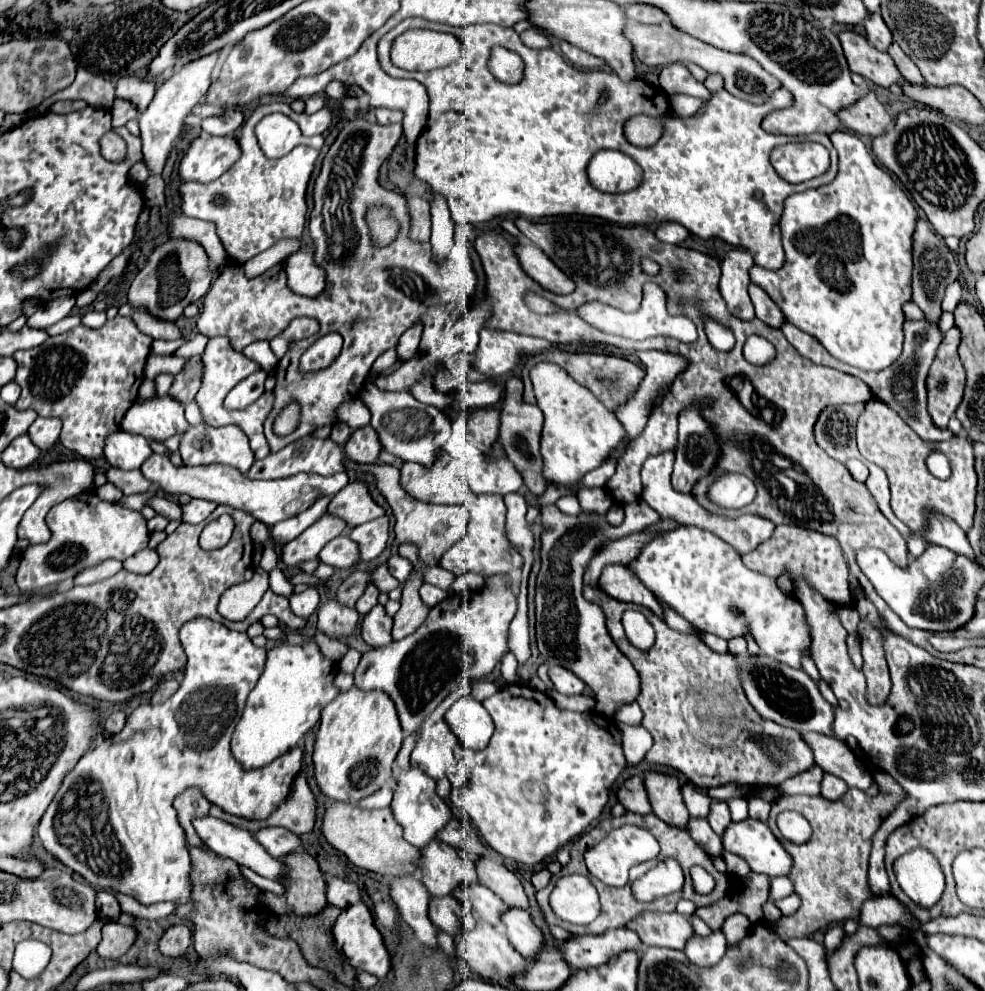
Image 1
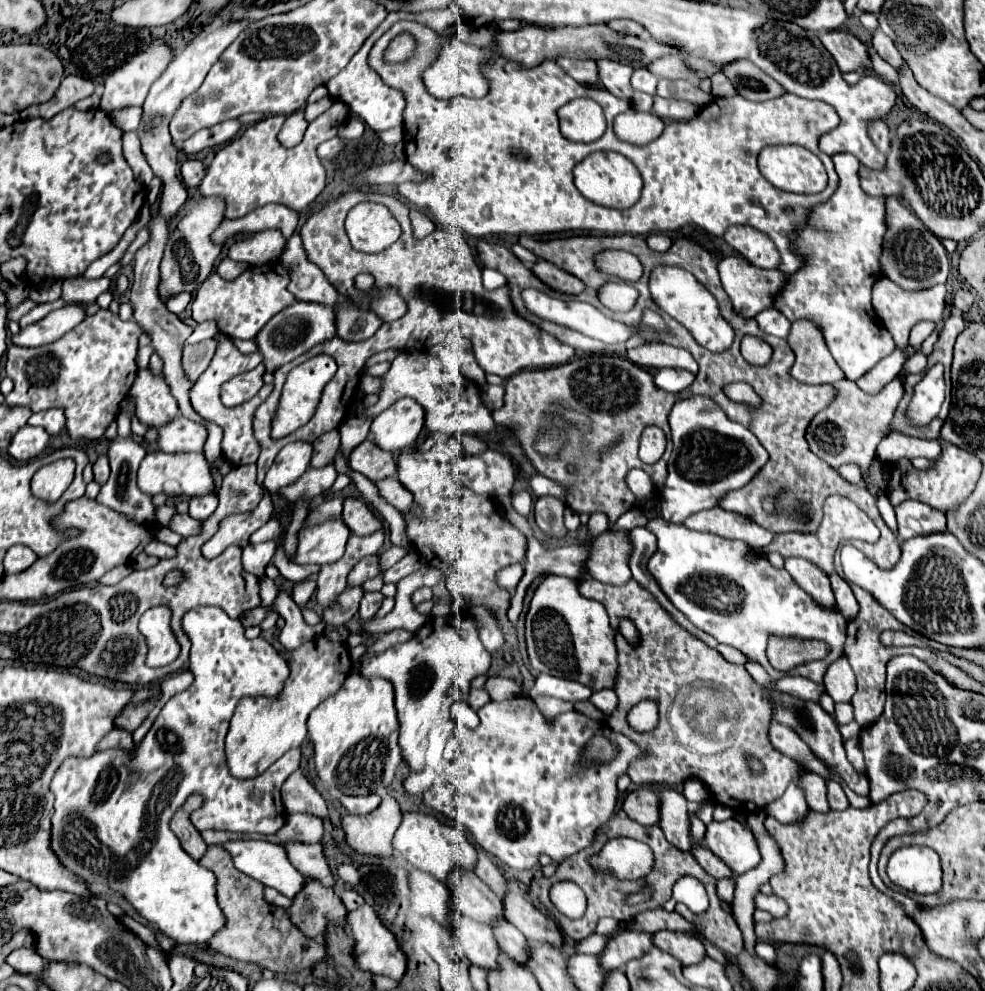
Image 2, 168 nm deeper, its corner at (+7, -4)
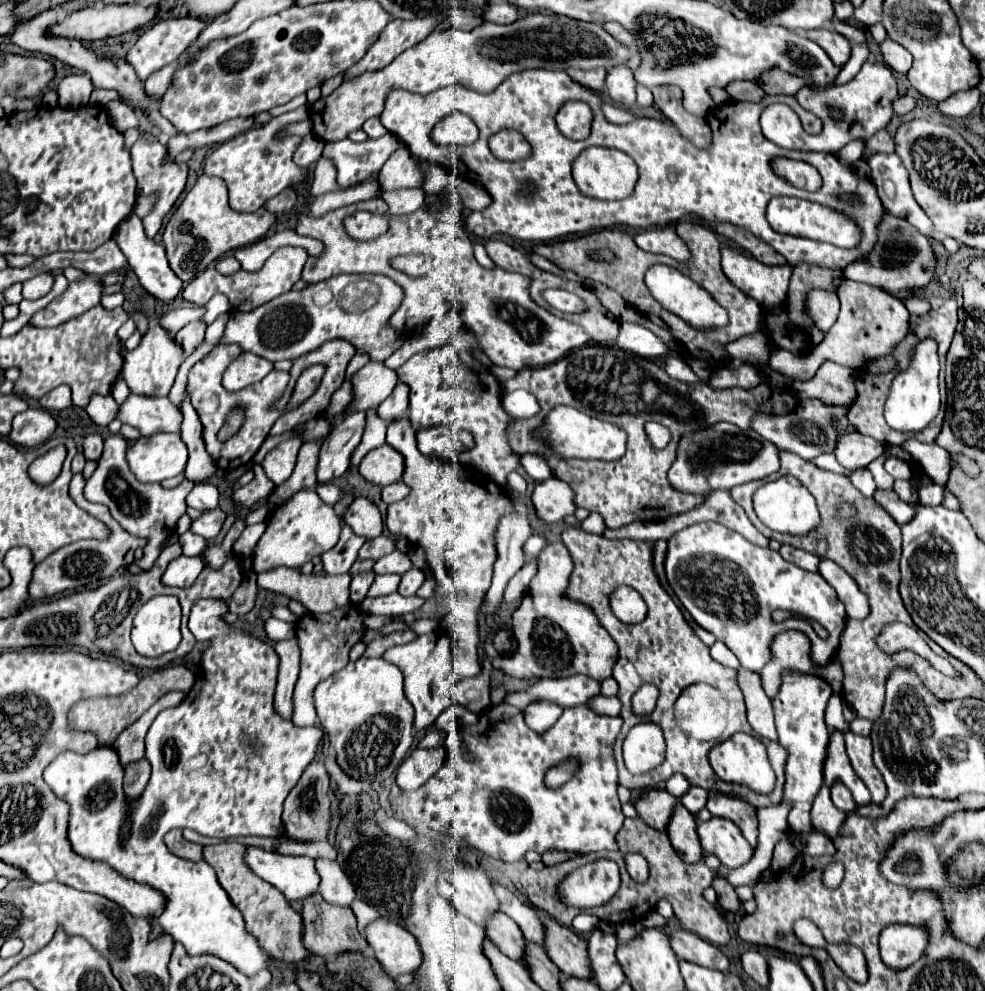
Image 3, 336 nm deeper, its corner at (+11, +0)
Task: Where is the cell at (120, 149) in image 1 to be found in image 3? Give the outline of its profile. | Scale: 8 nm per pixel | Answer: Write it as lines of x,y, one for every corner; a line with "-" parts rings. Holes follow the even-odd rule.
169,18
169,20
159,20
155,22
155,26
151,26
149,30
145,30
139,40
135,42
135,46
127,52
125,60
135,68
137,78
141,78
141,82
147,80
147,76
151,72
155,72
157,68
173,62
197,36
199,32
205,28
207,22
201,22
197,18

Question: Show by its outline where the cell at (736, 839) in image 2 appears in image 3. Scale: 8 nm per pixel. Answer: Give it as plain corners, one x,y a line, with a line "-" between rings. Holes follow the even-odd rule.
713,816
707,822
697,824
697,834
705,852
715,854
725,868
737,868
751,860
753,848
741,836
739,828
727,820

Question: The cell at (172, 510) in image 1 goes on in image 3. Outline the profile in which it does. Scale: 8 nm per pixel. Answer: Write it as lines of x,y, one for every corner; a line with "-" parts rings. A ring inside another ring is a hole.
215,508
211,512
203,512
197,520
191,522
191,532
203,536
205,540
215,538
223,526
225,520
225,512
221,508

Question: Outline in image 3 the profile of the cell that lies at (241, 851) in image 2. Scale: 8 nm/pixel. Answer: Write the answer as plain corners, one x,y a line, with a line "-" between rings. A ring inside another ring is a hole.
249,846
245,864
261,880
281,890
287,900
303,900
317,892
319,876
315,874
313,860
307,856
285,856
275,850

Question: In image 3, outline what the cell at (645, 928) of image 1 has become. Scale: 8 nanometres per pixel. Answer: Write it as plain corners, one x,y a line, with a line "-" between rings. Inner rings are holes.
675,930
669,934
669,940
671,940
673,952
681,960
701,964
707,968
715,968
715,970
727,970
729,968
727,956
717,946
699,938
697,934
691,934
687,930

